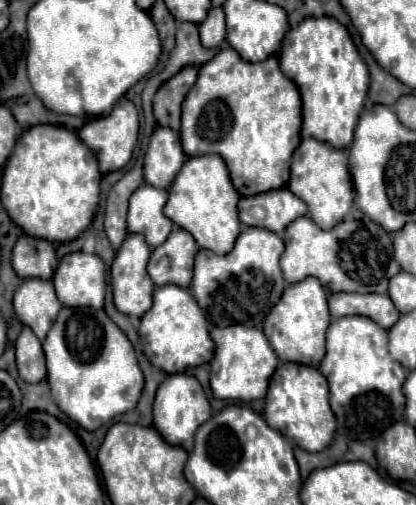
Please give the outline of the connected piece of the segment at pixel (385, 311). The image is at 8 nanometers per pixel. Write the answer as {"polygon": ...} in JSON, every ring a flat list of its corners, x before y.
{"polygon":[[332,294,328,298,328,306,332,318,360,314,374,320,382,328,394,326,400,318,400,312,388,294]]}

